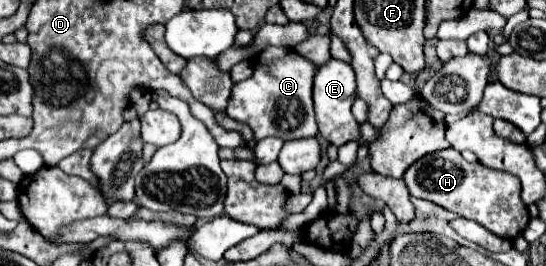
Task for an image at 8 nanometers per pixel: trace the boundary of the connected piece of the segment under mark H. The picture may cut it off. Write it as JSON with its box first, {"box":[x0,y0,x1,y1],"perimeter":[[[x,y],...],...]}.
{"box":[403,147,529,239],"perimeter":[[[451,147],[443,151],[435,151],[415,161],[405,171],[403,179],[413,197],[431,201],[447,211],[457,213],[459,217],[473,219],[503,239],[513,239],[521,235],[529,223],[527,205],[523,205],[519,197],[521,183],[515,175],[489,169],[481,163],[469,163],[461,157],[459,151]]]}

